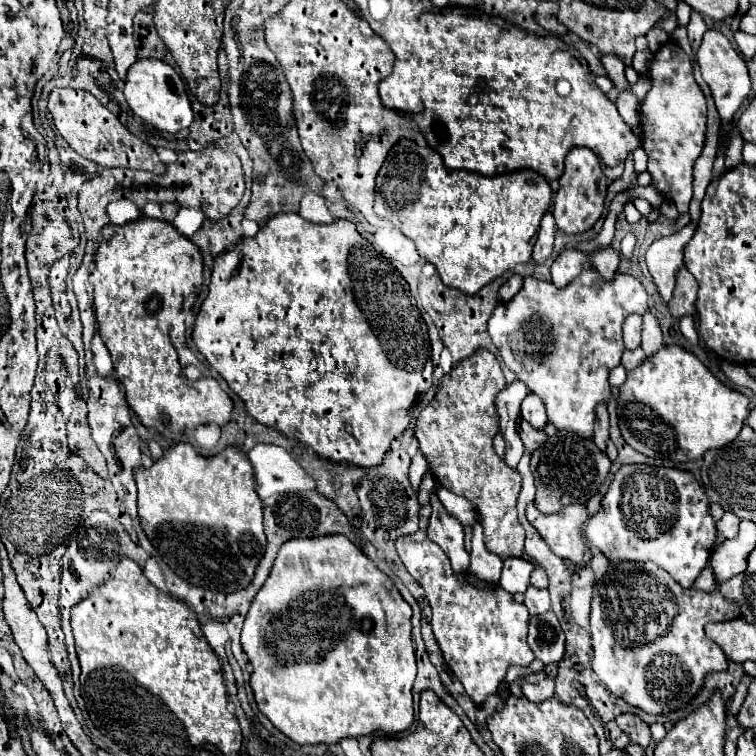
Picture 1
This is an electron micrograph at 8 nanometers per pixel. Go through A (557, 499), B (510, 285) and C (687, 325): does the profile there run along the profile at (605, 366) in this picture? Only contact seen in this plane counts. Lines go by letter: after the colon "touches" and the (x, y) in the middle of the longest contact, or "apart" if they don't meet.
A: touches (575, 433)
B: touches (516, 293)
C: apart

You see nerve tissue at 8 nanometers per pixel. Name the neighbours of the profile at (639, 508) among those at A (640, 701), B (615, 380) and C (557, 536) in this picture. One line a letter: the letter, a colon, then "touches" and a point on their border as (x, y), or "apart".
A: touches (658, 566)
B: apart
C: touches (583, 532)

